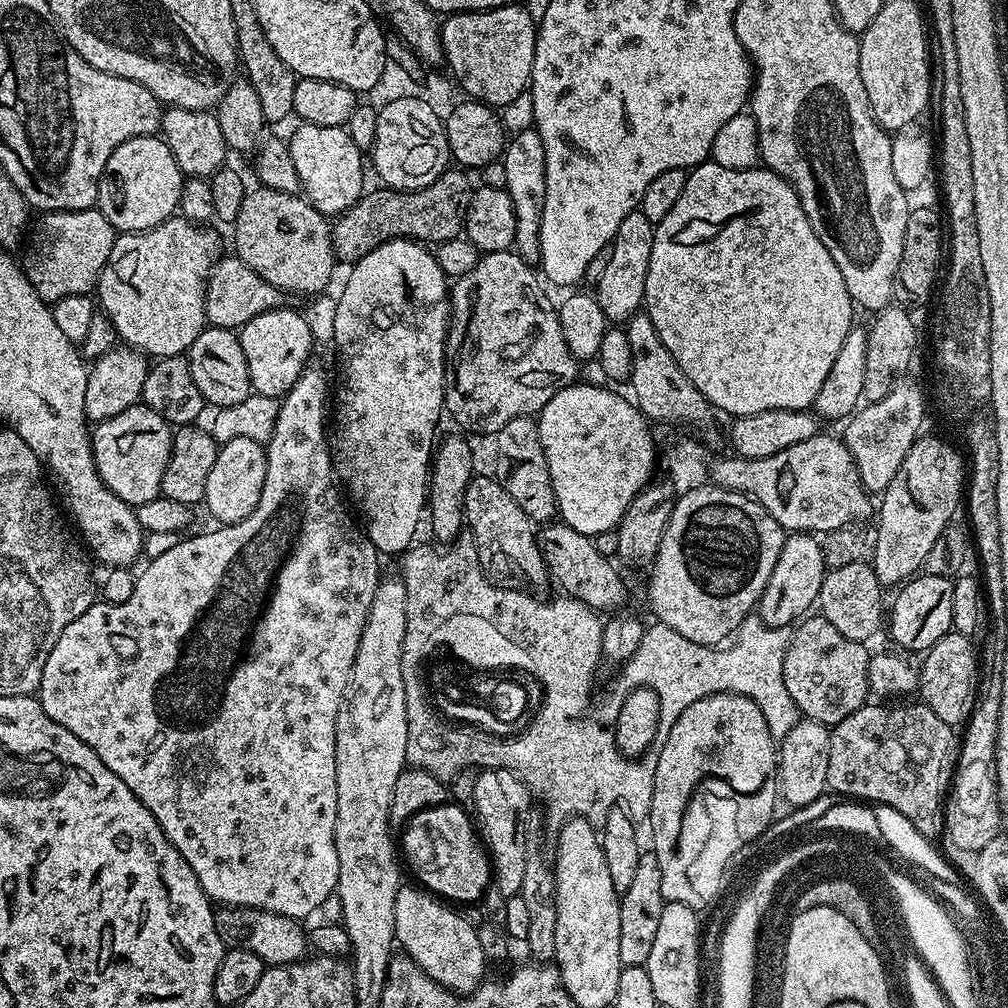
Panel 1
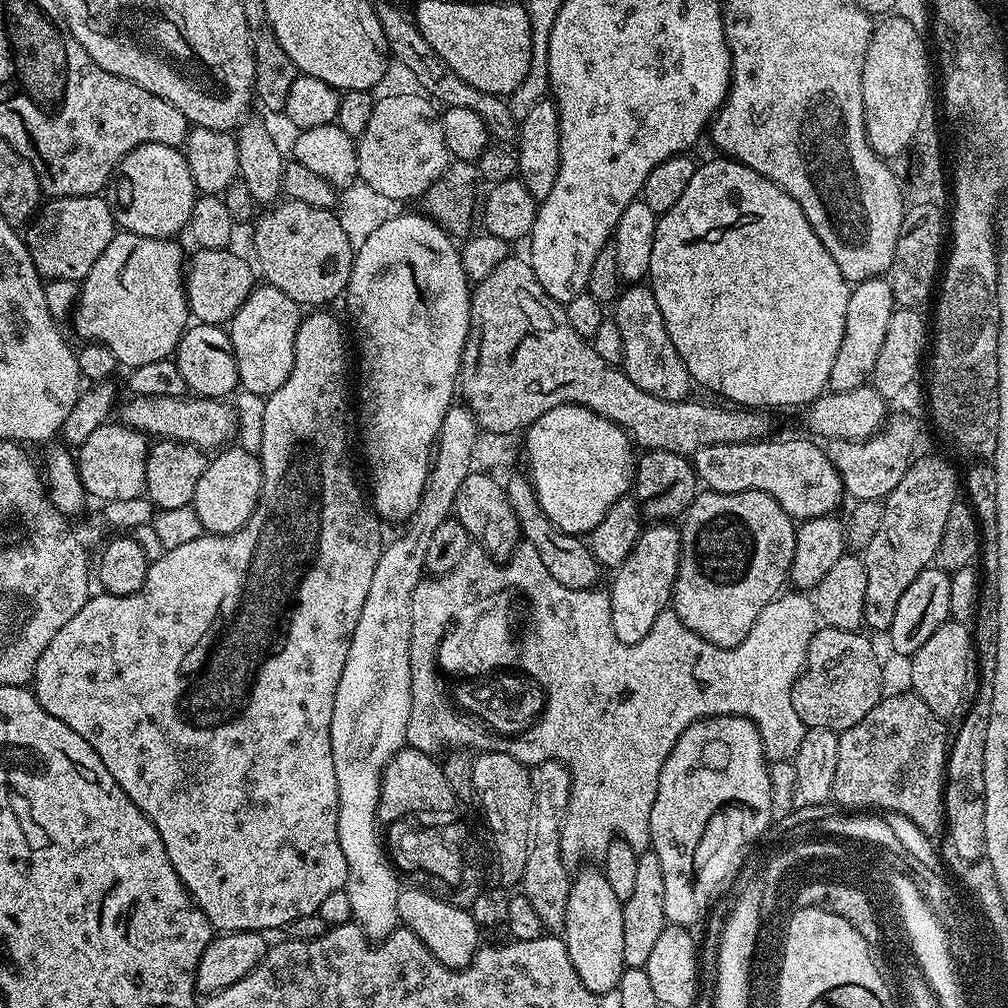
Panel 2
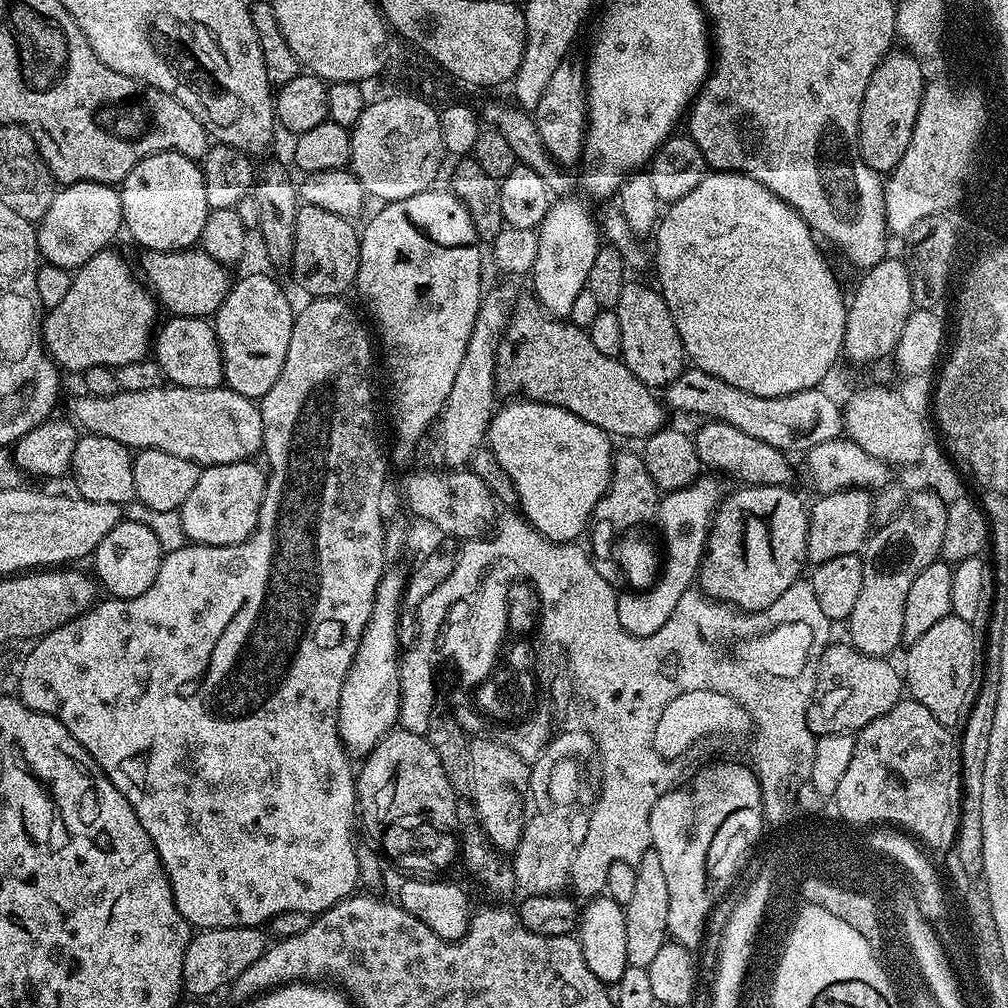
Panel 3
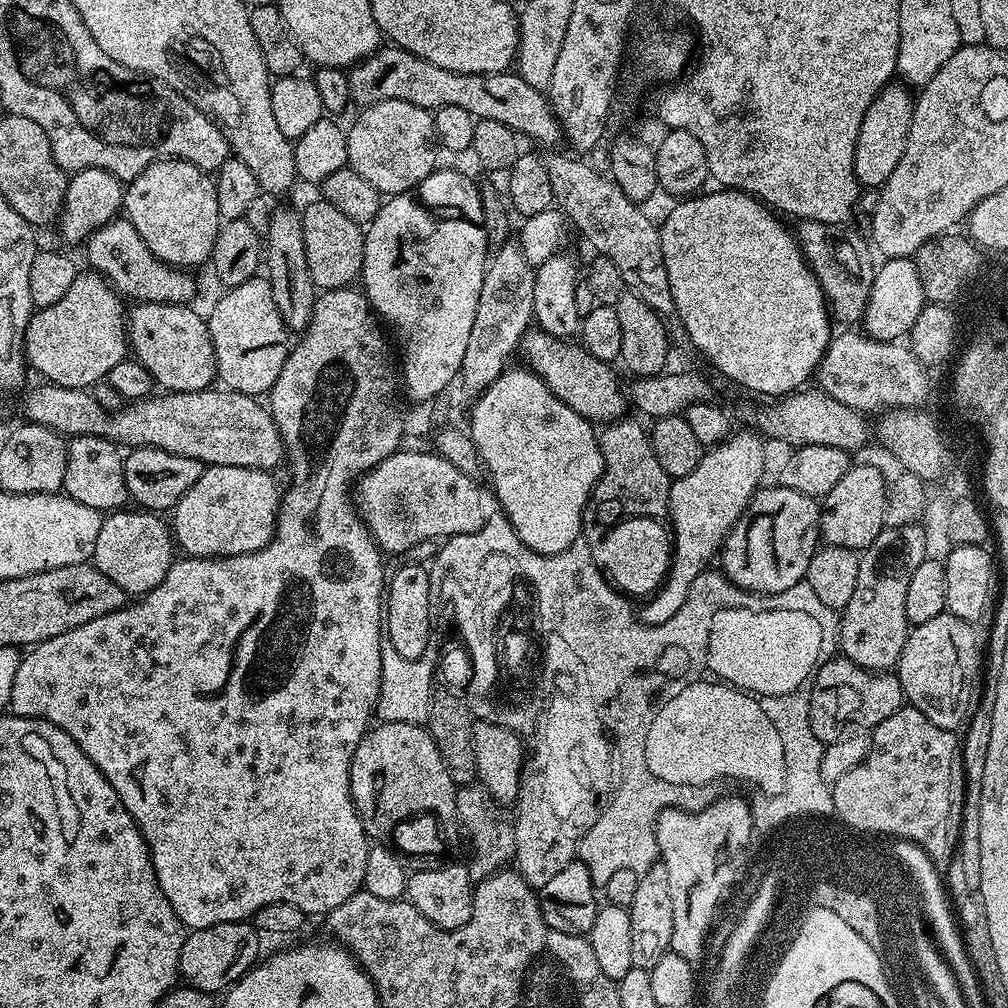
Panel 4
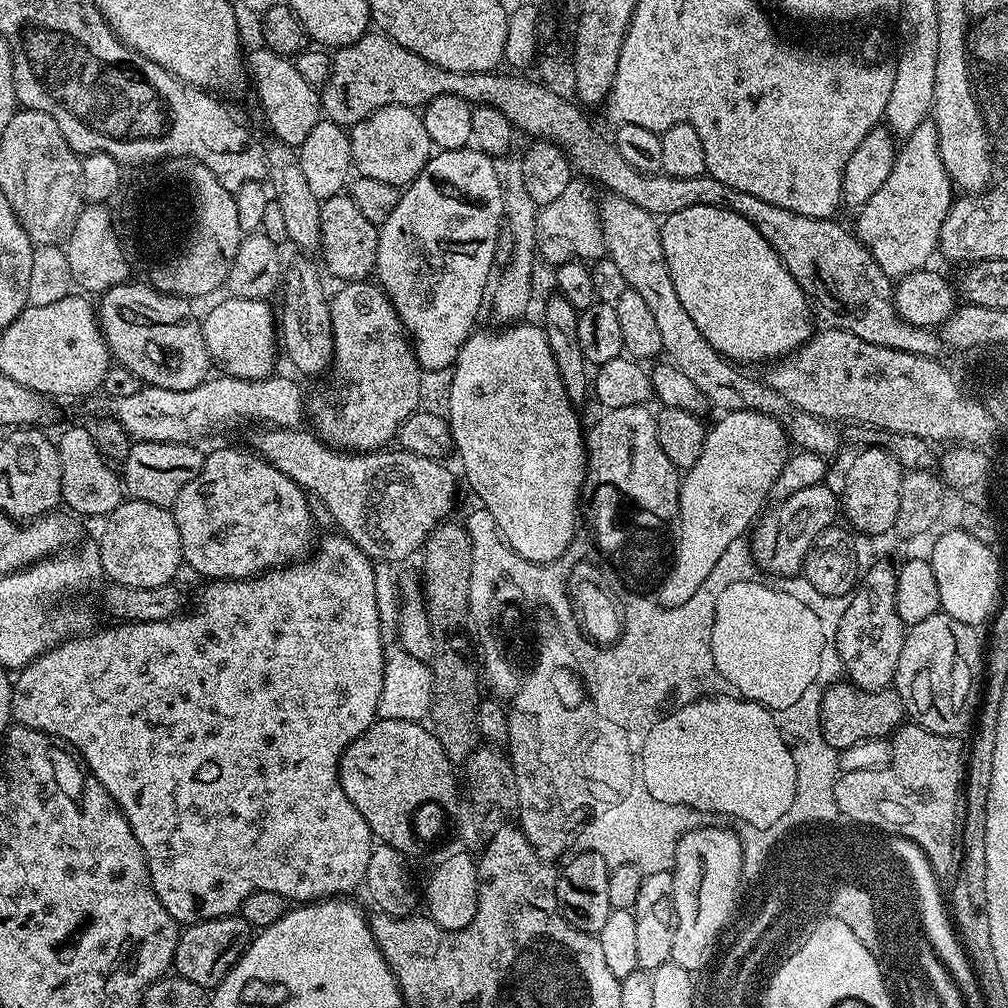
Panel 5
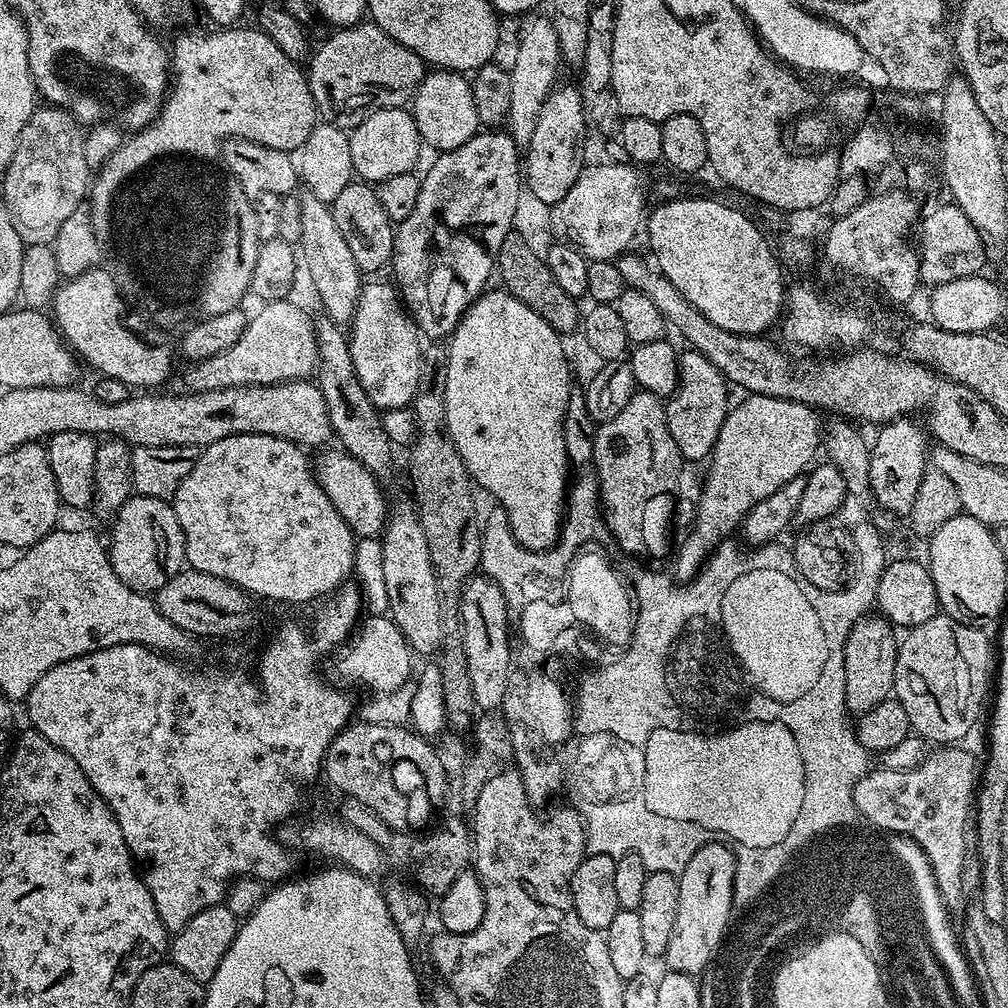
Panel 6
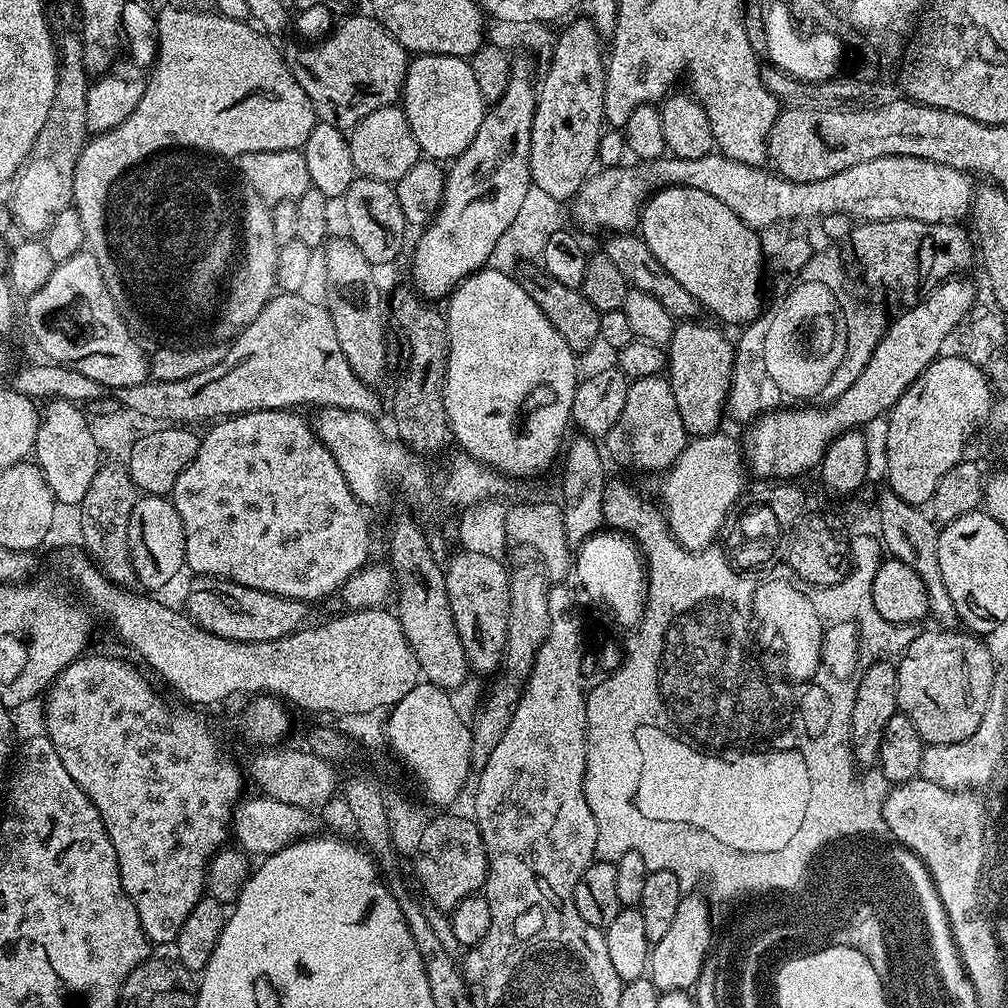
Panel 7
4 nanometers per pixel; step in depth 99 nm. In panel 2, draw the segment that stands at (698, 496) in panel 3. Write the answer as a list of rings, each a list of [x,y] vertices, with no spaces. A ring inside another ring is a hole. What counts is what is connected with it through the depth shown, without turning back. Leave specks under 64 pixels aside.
[[[656,522],[648,527],[641,531],[628,559],[615,569],[613,576],[616,577],[610,587],[610,622],[614,622],[614,634],[623,644],[642,642],[642,638],[650,634],[658,614],[669,607],[672,588],[676,585],[680,561],[679,527],[668,522]]]

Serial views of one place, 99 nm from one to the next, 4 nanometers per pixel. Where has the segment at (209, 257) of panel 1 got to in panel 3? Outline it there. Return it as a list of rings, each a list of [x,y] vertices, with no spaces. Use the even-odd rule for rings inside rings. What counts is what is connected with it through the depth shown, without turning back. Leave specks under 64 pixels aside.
[[[112,251],[99,252],[94,258],[90,258],[90,262],[75,269],[70,291],[62,297],[62,302],[58,302],[58,306],[47,309],[43,317],[44,346],[56,367],[65,373],[83,374],[88,368],[98,366],[115,370],[126,366],[126,362],[138,362],[149,355],[150,345],[154,340],[154,329],[158,324],[158,301],[142,283],[134,268],[132,273],[131,266],[118,253]]]

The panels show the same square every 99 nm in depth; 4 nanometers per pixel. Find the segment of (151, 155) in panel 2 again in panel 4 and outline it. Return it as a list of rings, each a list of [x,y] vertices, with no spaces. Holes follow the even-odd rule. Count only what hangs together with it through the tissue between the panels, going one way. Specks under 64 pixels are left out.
[[[171,158],[155,160],[134,177],[124,189],[123,211],[159,260],[184,270],[211,257],[222,223],[213,177],[190,162]]]

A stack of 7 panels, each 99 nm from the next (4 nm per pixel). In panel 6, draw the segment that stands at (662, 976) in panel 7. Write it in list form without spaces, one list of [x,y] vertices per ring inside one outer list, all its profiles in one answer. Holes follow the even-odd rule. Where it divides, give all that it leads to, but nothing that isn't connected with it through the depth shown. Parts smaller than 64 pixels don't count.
[[[725,843],[703,844],[694,858],[690,858],[688,869],[679,873],[678,922],[674,922],[674,935],[670,937],[670,946],[666,946],[662,957],[663,963],[668,963],[667,971],[699,977],[715,959],[716,940],[727,915],[732,855]]]

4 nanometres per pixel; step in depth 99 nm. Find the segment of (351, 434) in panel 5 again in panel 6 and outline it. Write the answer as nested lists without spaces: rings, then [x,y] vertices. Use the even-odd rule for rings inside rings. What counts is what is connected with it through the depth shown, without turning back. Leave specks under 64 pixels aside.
[[[365,283],[361,287],[348,336],[348,349],[356,378],[364,383],[366,394],[377,410],[407,409],[420,389],[422,371],[421,333],[416,321],[408,315],[397,289],[388,284]]]

